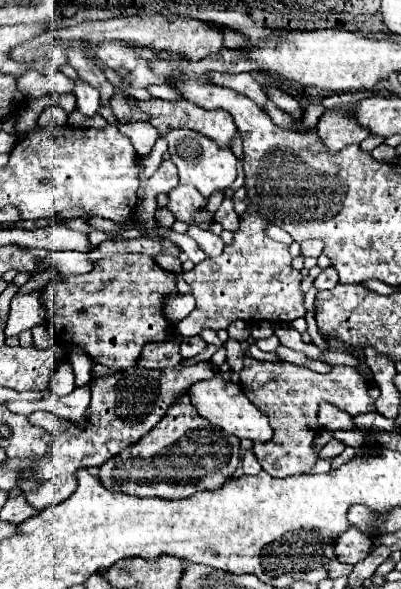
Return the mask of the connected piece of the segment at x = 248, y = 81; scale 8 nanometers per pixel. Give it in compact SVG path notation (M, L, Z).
M218 74L218 78L214 80L214 84L230 86L235 92L248 96L248 98L250 98L252 102L256 102L262 110L264 110L264 106L266 106L268 96L266 96L264 90L260 88L260 84L252 79L252 74Z

